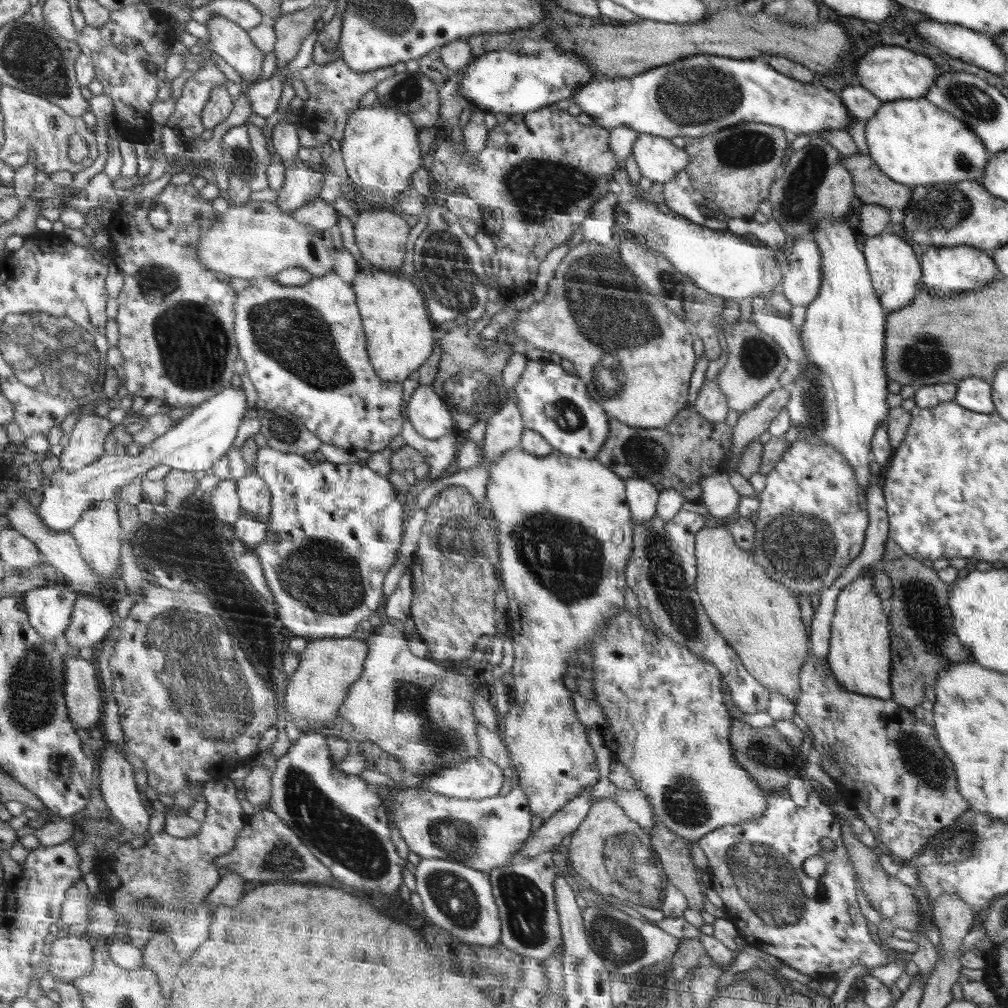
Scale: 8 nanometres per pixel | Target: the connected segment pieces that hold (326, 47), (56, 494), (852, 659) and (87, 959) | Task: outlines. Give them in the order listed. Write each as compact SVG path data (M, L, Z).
M336 14L331 21L325 23L324 27L319 30L312 53L312 63L328 64L341 58L342 52L338 48L338 43L343 20L343 14Z
M230 386L209 402L195 407L192 413L181 418L168 433L143 447L140 455L133 456L128 452L124 456L106 453L98 462L80 470L70 472L61 468L52 478L52 486L46 490L44 502L39 506L42 520L56 532L70 531L82 520L83 514L96 507L98 502L116 499L119 489L132 484L136 478L146 476L150 470L162 464L191 473L214 468L216 462L224 454L229 454L234 442L238 440L236 436L240 432L241 422L249 414L246 404L244 388Z
M869 570L862 572L839 593L831 623L827 662L833 668L838 683L841 683L846 691L885 700L893 697L891 634L886 630L888 620L882 612L880 596L876 596L873 574L869 574Z
M73 936L56 939L51 953L46 958L49 971L62 982L72 983L76 979L90 975L94 969L95 944L88 936Z

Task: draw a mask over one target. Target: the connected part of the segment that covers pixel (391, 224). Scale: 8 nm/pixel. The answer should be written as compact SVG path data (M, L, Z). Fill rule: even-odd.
M366 207L360 209L358 220L354 224L354 234L356 244L362 252L363 264L394 273L394 268L400 268L404 262L408 232L410 232L410 228L406 226L404 216L400 213L396 214L393 210L368 209Z

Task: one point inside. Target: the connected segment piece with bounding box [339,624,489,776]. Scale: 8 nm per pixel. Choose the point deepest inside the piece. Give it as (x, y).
(419, 710)

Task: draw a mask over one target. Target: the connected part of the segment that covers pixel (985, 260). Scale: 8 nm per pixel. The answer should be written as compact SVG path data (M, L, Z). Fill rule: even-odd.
M930 246L922 254L924 268L924 288L939 297L946 298L948 292L978 290L988 282L998 280L1001 270L991 252L978 250L972 246Z

